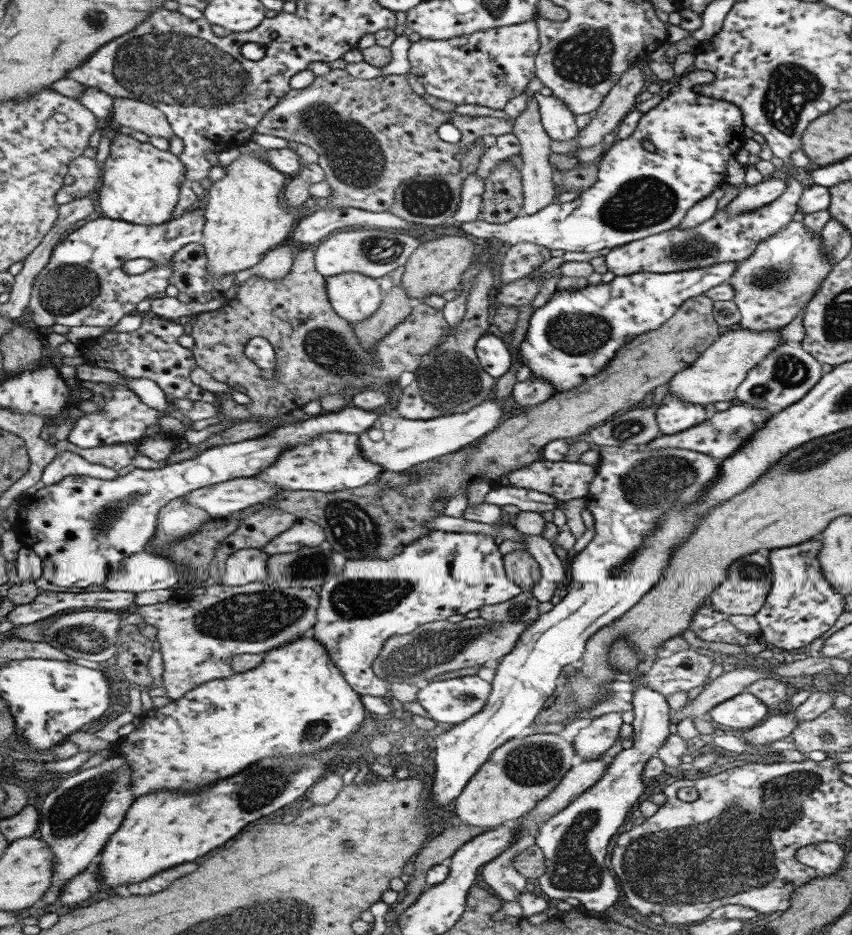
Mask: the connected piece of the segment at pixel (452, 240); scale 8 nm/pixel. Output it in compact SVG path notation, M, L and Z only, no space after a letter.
M439 235L418 246L405 263L400 279L400 284L403 285L412 302L423 302L430 294L441 295L446 290L459 290L462 285L461 274L467 272L475 262L473 244L473 241L471 242L464 235Z

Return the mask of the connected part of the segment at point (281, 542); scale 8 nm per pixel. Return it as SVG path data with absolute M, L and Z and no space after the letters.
M310 519L299 520L294 526L263 547L266 554L286 554L298 552L301 548L317 548L327 540L326 533L320 524Z

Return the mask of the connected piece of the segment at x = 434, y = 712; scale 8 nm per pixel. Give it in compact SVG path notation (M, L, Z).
M477 675L448 678L430 683L422 683L416 692L416 701L426 712L428 718L434 722L445 724L459 724L466 718L477 714L485 706L490 684L481 680Z

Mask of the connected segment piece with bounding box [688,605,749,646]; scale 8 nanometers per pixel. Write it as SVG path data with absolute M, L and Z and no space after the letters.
M699 606L692 614L688 629L701 640L743 646L749 638L745 633L739 632L727 617L709 606Z

